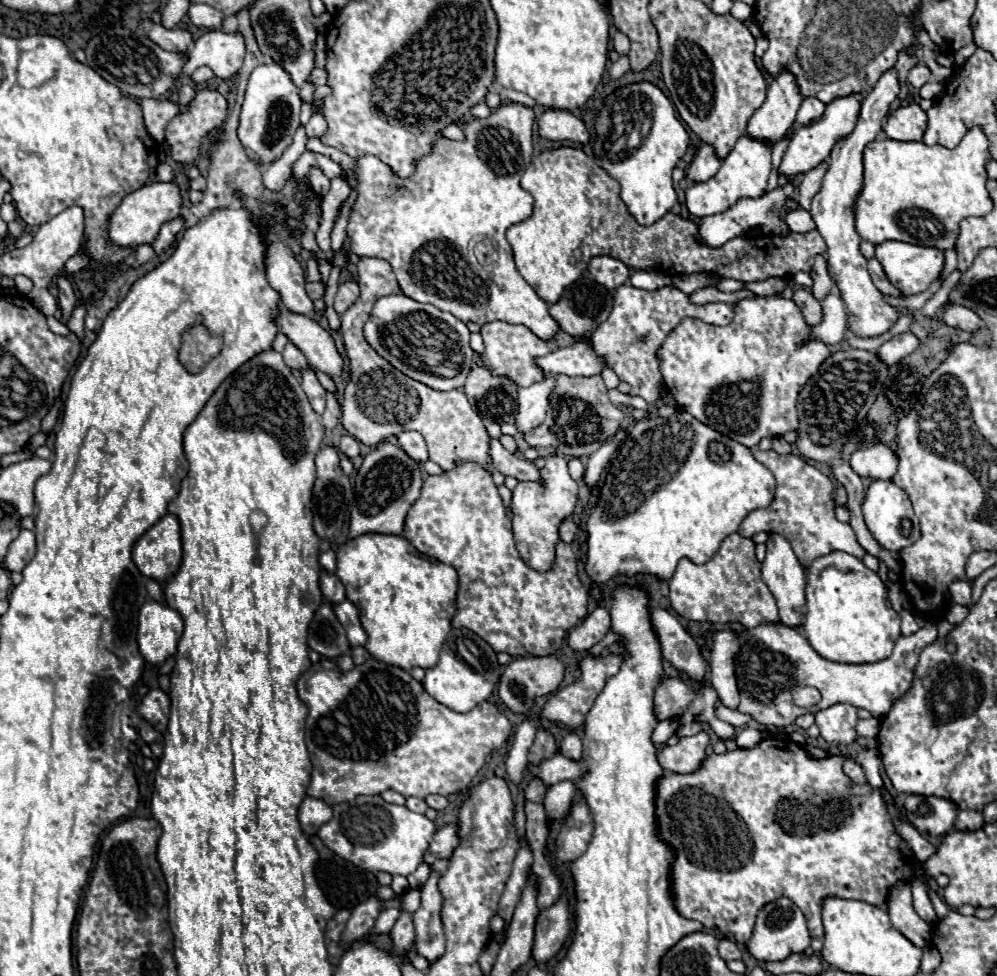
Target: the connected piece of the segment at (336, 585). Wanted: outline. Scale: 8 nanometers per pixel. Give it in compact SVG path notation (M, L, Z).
M320 570L320 590L324 594L324 600L330 602L330 604L342 602L346 598L344 596L344 586L338 580L338 576L336 574L330 574L326 570Z

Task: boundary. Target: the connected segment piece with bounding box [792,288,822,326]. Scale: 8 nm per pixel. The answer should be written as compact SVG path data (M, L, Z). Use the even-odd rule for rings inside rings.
M800 288L800 290L794 292L794 298L792 298L792 300L798 304L798 308L802 310L804 320L806 320L810 326L816 326L816 324L822 322L822 306L820 306L820 302L812 296L812 292Z

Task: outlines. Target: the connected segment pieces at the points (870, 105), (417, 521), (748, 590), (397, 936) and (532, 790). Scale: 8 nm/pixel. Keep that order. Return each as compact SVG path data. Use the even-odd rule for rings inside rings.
M894 68L886 70L876 82L876 86L864 96L856 128L846 138L838 140L836 146L832 148L822 188L812 198L812 210L810 210L816 222L816 230L820 232L820 236L828 246L828 266L830 266L830 272L834 274L840 296L848 308L850 330L858 336L880 336L886 330L890 330L898 320L898 310L888 306L882 300L882 294L876 290L876 286L870 280L870 274L866 270L866 258L860 254L860 248L858 248L862 238L858 236L856 224L854 224L856 222L854 206L862 192L862 182L864 182L864 164L862 164L864 148L866 144L876 140L878 132L882 130L882 120L886 118L890 104L896 100L898 92L900 92L898 72Z
M466 460L462 464L458 464L456 468L452 470L446 470L442 472L440 476L426 476L424 478L424 484L422 484L422 492L420 492L420 498L412 504L412 508L408 510L408 516L406 516L406 524L404 524L404 532L402 532L402 538L406 538L420 554L424 556L430 556L430 558L436 558L438 562L444 562L444 564L450 564L456 572L458 572L458 594L456 594L456 614L452 618L452 626L454 628L468 628L472 630L474 634L478 634L482 640L486 640L494 652L506 652L510 656L544 656L544 654L554 654L564 638L566 638L566 632L570 632L574 626L578 626L582 622L582 618L588 614L588 592L584 588L584 584L580 582L578 578L578 564L576 564L576 556L574 556L574 550L570 544L558 540L556 544L556 560L552 564L550 570L546 572L538 572L534 568L530 568L518 554L516 550L516 544L514 544L514 538L512 538L512 522L504 510L504 504L502 504L502 498L496 490L496 484L492 482L492 474L486 466L478 464L478 462L472 462L472 460Z
M730 534L706 564L694 564L686 558L678 562L678 568L670 580L670 604L676 614L696 622L740 622L746 628L780 624L776 600L772 598L768 586L764 586L760 568L762 566L754 554L754 542L740 534Z
M400 912L400 918L396 920L394 928L392 928L392 942L398 950L398 956L402 956L412 944L414 944L414 922L412 922L412 914L410 912Z
M532 780L524 790L526 800L532 800L532 802L542 802L544 794L546 794L546 786L540 780Z

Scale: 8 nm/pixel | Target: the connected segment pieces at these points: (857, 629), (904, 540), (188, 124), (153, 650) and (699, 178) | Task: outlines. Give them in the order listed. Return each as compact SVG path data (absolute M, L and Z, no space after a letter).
M846 552L816 558L808 570L804 634L826 660L846 664L878 662L892 654L900 636L900 614L888 602L886 584L864 562Z
M874 480L868 490L866 490L866 498L862 504L862 512L864 512L864 520L868 530L872 532L872 536L876 538L876 542L890 552L900 552L906 546L912 546L918 538L920 538L920 522L914 514L914 508L910 504L908 494L894 486L892 480Z
M202 88L190 102L190 110L170 120L166 128L166 144L176 162L192 162L198 156L204 134L220 128L226 118L226 100L220 92Z
M148 600L138 616L138 646L140 654L152 662L162 664L168 656L176 654L176 644L182 634L182 618L170 606Z
M704 144L704 146L698 150L698 154L696 154L696 158L692 160L692 164L688 166L686 178L692 180L692 182L708 182L708 180L718 172L720 164L722 164L722 162L716 158L712 146Z

